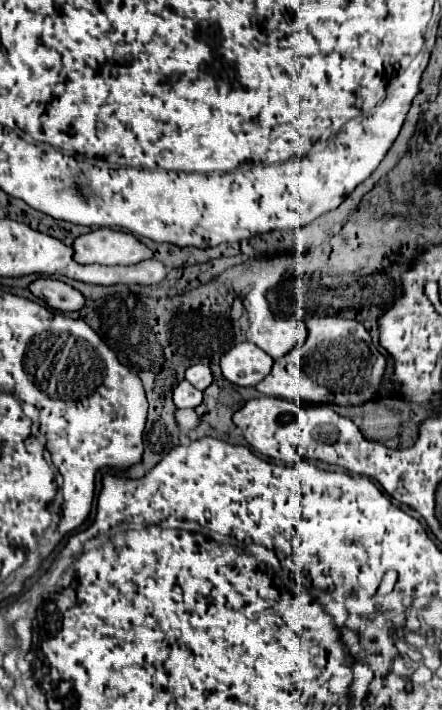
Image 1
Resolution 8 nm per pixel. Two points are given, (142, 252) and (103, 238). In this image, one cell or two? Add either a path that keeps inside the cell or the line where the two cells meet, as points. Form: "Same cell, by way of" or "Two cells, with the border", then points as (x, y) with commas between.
Same cell, by way of (123, 246)

